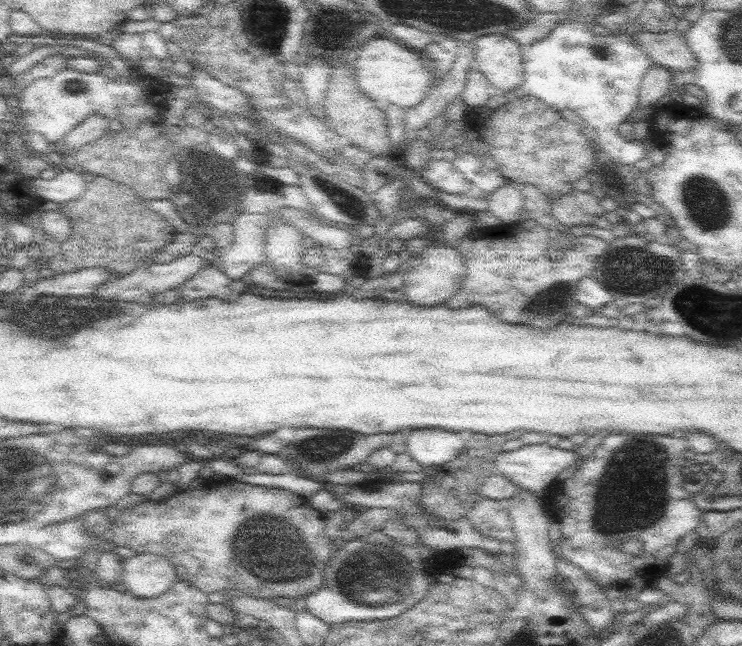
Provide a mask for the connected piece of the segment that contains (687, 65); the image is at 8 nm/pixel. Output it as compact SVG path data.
M640 29L629 37L655 62L676 72L692 70L697 65L697 56L690 50L685 34L672 30L656 34Z

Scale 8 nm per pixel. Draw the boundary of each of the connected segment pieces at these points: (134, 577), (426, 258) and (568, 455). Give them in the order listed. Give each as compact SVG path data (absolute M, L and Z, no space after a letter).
M140 553L124 563L122 589L138 598L164 594L178 582L174 563L159 554Z
M438 240L431 247L426 247L418 260L412 261L412 270L404 274L401 299L414 306L438 306L460 290L466 275L465 256L458 248L448 247Z
M548 442L532 446L522 446L518 450L512 450L512 452L502 452L498 456L496 464L494 464L493 475L506 477L512 483L520 486L520 489L528 490L528 492L544 498L545 492L557 480L558 475L562 475L564 470L571 467L578 466L580 468L582 459L576 452L560 450L557 446L550 446Z

